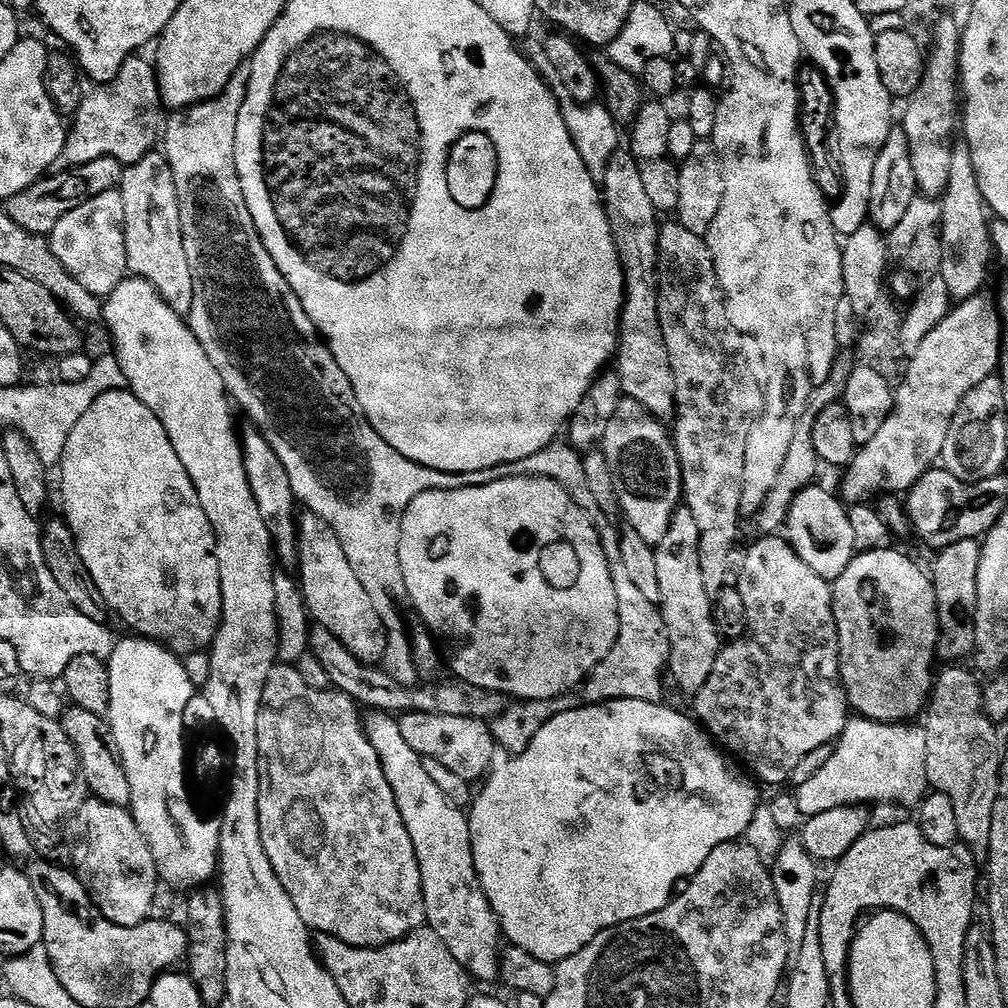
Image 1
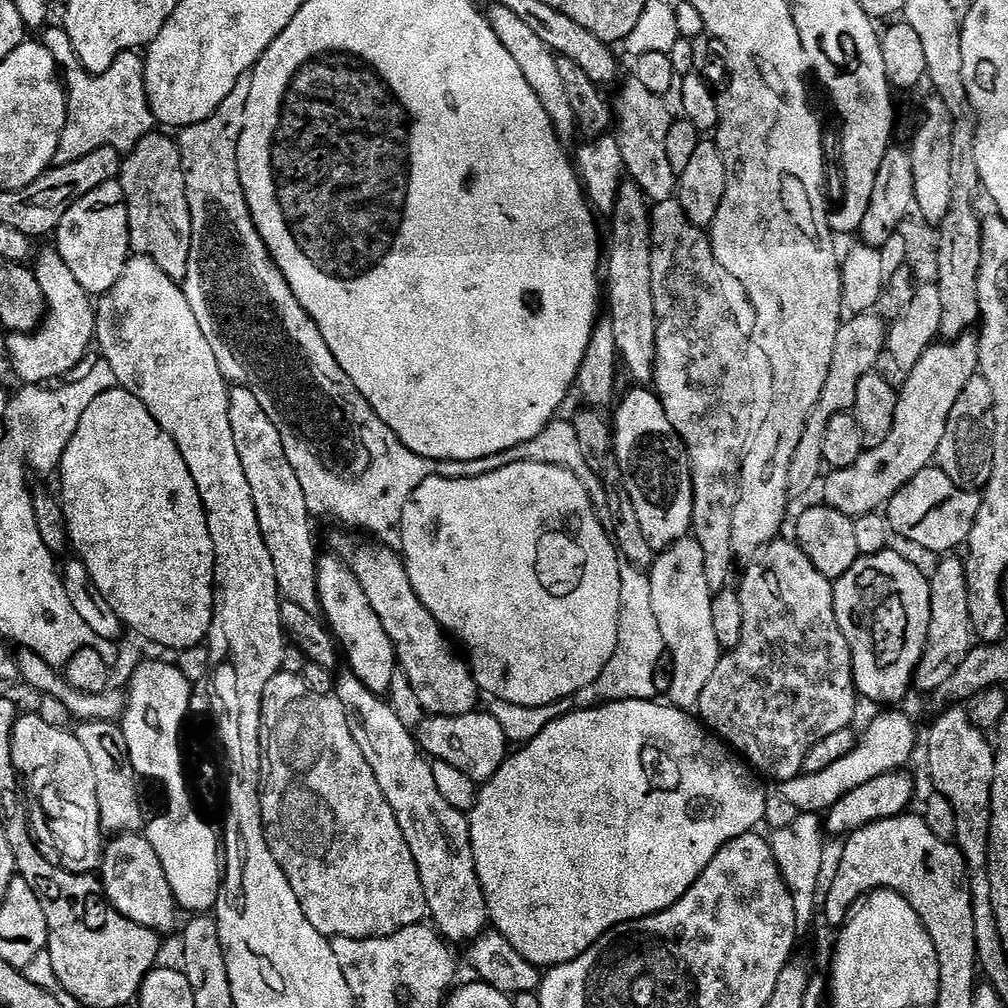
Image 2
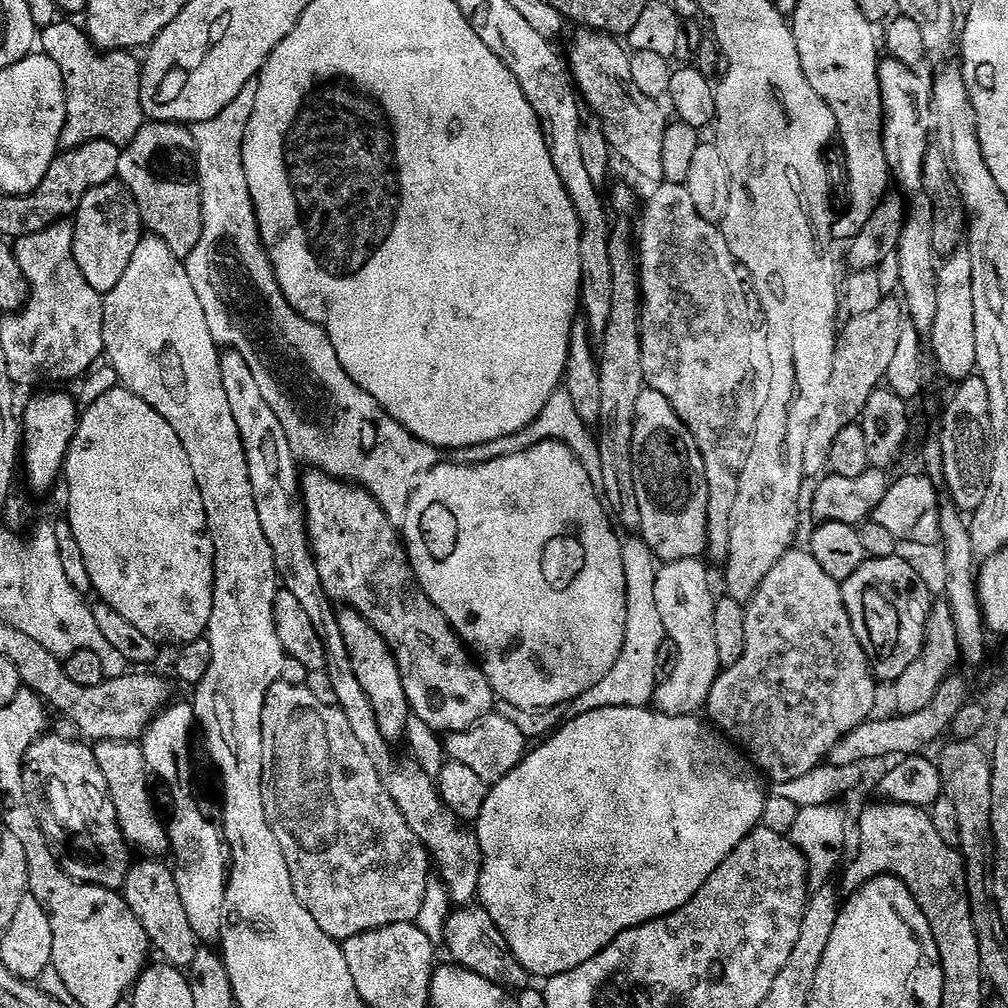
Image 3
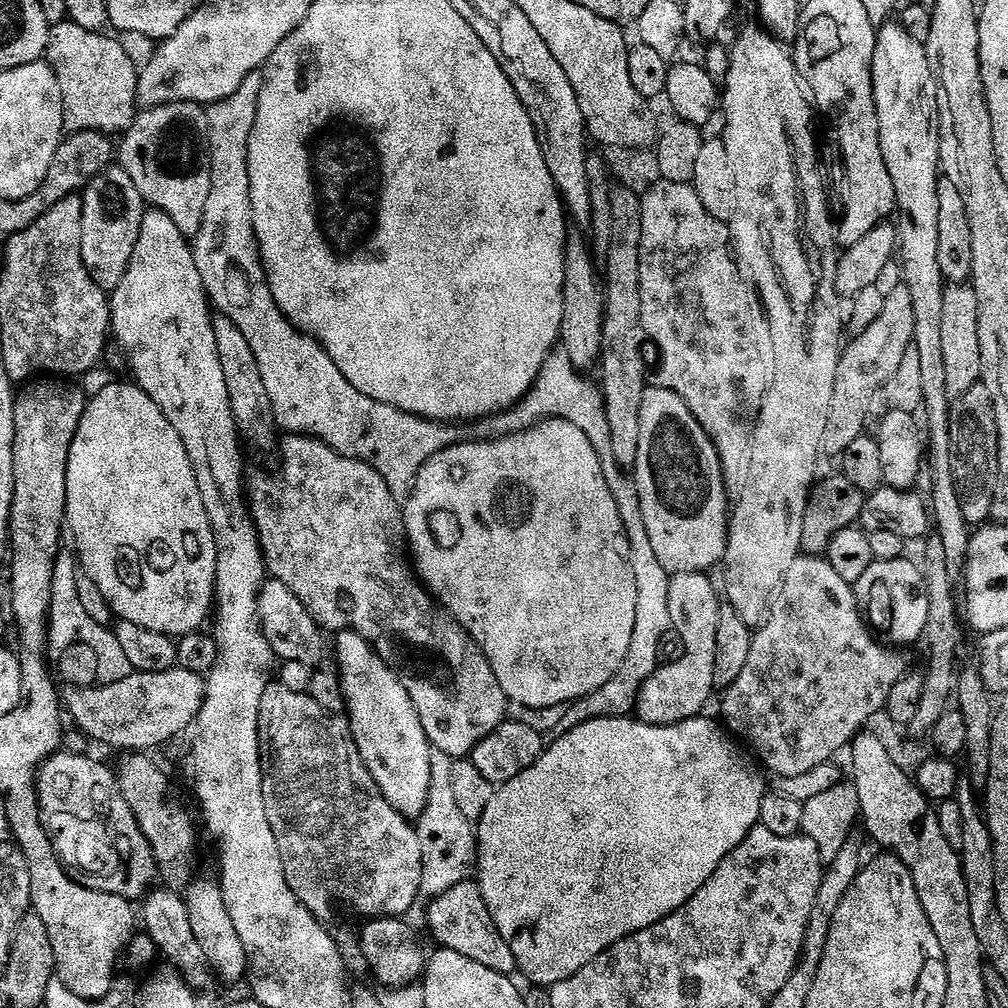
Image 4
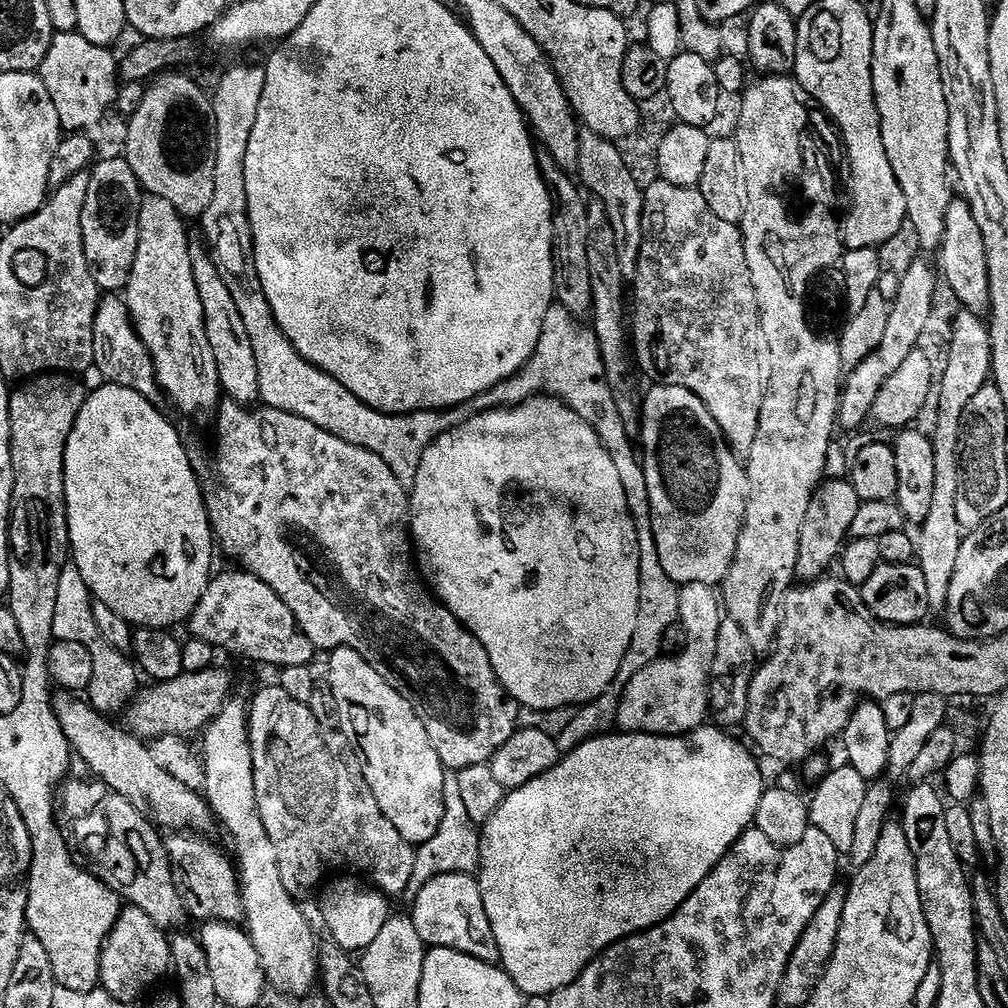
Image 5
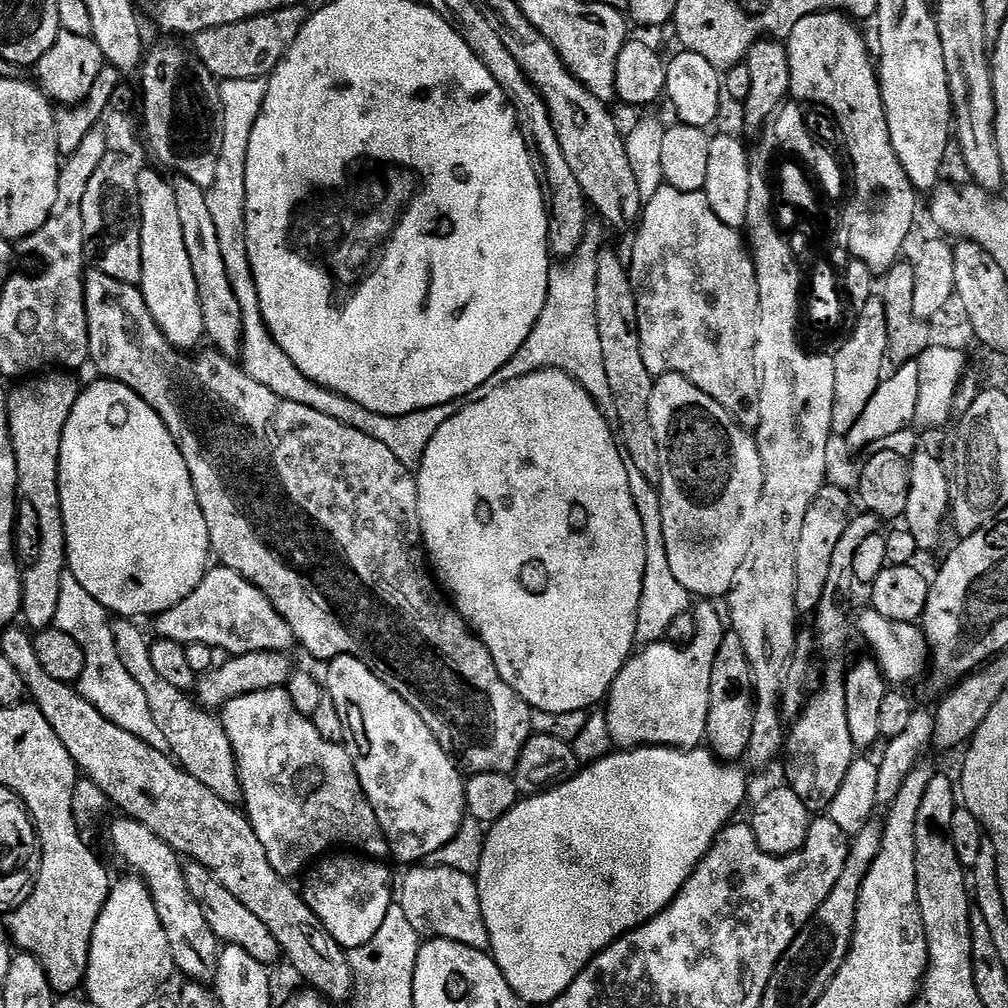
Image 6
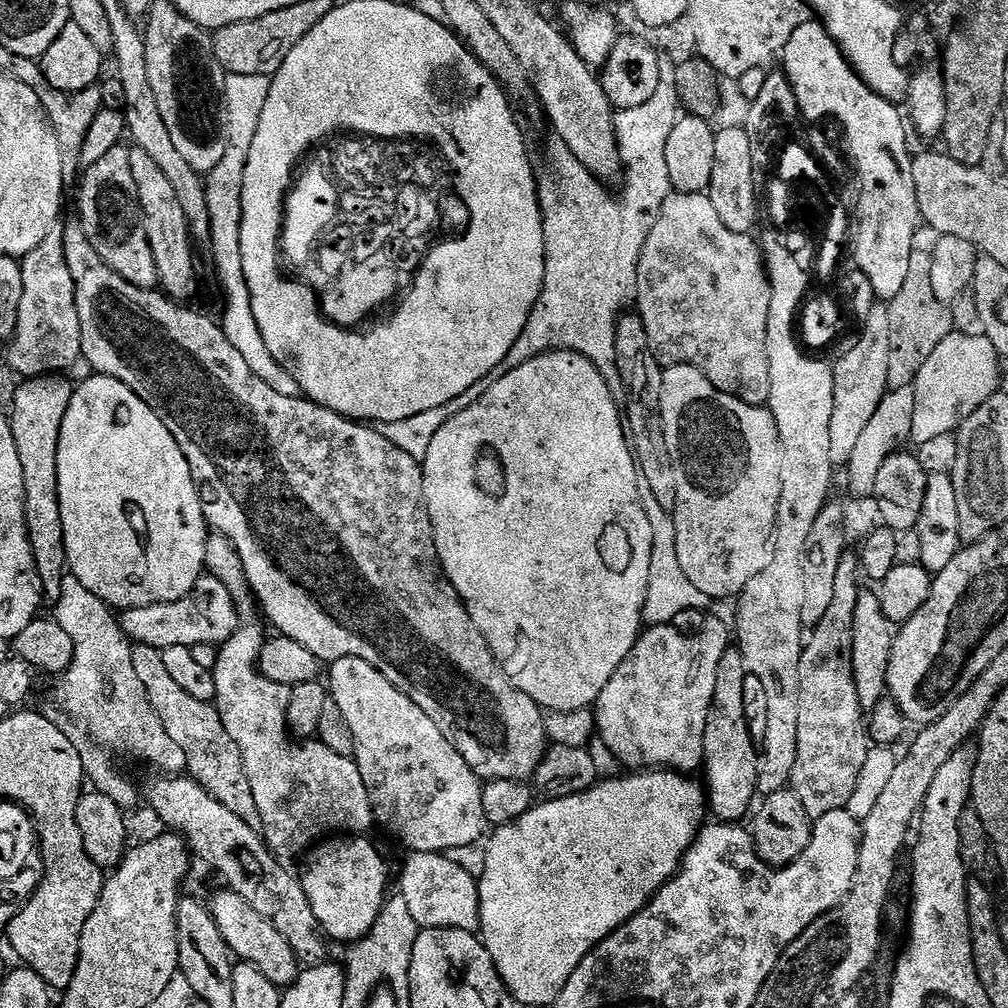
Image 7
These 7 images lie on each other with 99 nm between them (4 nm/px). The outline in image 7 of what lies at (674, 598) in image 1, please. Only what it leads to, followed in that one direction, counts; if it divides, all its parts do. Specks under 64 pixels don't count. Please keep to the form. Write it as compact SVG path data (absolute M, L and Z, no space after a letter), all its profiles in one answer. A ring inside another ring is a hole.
M705 619L704 628L697 636L683 636L678 634L678 630L674 630L671 624L653 624L645 627L641 631L640 636L636 640L636 645L630 650L630 654L622 662L622 666L618 666L618 670L614 670L614 678L610 678L610 682L606 682L606 690L602 690L602 694L594 705L596 714L596 731L598 739L606 742L606 746L610 748L621 765L628 770L675 770L681 774L692 774L695 768L699 769L704 763L704 735L706 734L706 722L708 721L708 711L712 705L714 698L714 682L718 678L718 662L722 662L722 654L730 647L730 628L723 624L720 620Z

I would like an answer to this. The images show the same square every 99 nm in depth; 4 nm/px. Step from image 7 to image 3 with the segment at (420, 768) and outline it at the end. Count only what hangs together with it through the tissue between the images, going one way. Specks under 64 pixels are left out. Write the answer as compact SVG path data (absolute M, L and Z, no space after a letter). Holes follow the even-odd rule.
M344 606L338 612L338 626L342 626L342 638L346 638L346 650L350 650L350 662L354 662L354 674L358 674L358 682L362 682L362 690L366 690L366 698L370 698L370 706L374 706L374 714L378 718L378 726L382 734L390 742L405 739L408 732L410 709L406 690L402 686L402 678L398 670L398 662L386 646L382 634L374 630L362 613Z

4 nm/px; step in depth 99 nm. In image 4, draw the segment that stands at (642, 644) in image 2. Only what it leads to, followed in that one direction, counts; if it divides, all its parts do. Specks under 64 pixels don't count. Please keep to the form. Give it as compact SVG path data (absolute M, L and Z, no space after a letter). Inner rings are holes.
M663 570L655 571L637 571L638 610L634 618L634 638L630 638L630 650L626 654L622 666L618 666L614 678L610 678L610 682L606 682L606 686L602 686L594 694L572 701L565 707L562 718L558 718L558 722L554 722L552 727L550 733L552 740L562 738L570 730L574 730L591 720L606 718L607 716L628 716L635 709L636 700L640 697L642 686L654 675L660 664L658 642L662 642L662 638L672 628L672 619L668 609L670 576Z

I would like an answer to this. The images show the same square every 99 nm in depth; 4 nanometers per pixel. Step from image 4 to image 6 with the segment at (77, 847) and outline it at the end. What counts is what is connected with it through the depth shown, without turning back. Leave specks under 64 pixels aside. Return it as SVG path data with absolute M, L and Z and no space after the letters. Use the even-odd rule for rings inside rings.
M131 818L119 819L112 824L112 844L116 847L117 854L124 856L125 862L132 867L129 869L147 884L150 894L154 898L158 918L162 918L162 930L166 930L166 942L170 946L175 971L181 972L184 978L192 982L211 981L216 975L222 944L216 939L214 930L210 930L210 922L206 922L206 914L202 914L202 906L198 906L194 894L190 894L190 890L186 886L181 857L166 842L162 842L162 838L158 838L158 834L153 832L146 834L146 829L138 821Z

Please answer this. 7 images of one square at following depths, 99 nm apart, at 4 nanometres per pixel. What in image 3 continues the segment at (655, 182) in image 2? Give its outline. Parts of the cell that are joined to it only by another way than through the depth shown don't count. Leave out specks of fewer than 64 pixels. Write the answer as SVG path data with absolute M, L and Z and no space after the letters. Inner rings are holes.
M580 30L580 33L572 40L572 49L566 52L566 63L571 71L576 91L583 98L587 107L589 104L596 111L593 113L597 119L603 122L608 145L612 147L613 153L619 159L621 156L638 175L660 182L664 180L662 142L666 138L670 117L664 113L663 103L660 100L650 98L638 90L634 82L634 74L630 74L631 61L629 49L617 37L609 36L607 32L599 30Z

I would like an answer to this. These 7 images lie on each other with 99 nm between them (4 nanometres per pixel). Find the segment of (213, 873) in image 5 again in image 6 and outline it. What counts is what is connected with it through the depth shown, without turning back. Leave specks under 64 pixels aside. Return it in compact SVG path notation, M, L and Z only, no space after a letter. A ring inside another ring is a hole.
M188 862L183 867L186 886L190 890L190 894L194 894L198 906L202 906L202 914L206 914L206 922L210 922L210 930L214 930L217 940L224 944L242 946L242 950L246 950L246 954L250 954L250 958L262 962L265 966L272 966L276 959L278 961L281 959L282 953L278 942L274 938L274 934L270 934L270 930L266 926L266 922L262 922L262 918L250 914L250 910L246 910L246 906L242 906L242 902L238 902L238 898L234 898L234 894L230 894L230 890L226 890L226 886L222 886L213 878L212 872L206 870L206 866Z

